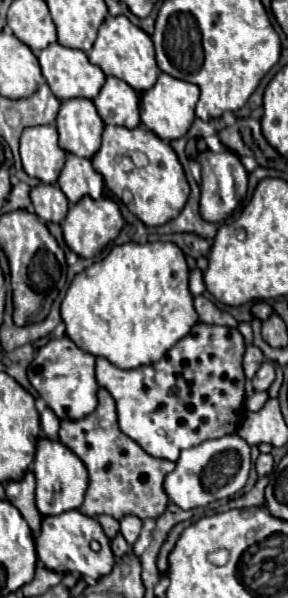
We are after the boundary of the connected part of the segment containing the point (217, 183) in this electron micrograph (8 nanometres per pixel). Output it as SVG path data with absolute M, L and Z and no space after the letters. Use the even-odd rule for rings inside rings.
M228 149L219 153L206 150L197 155L196 161L202 166L200 214L202 214L202 218L208 220L208 222L222 222L222 220L226 220L226 218L228 218L228 216L230 216L243 202L244 199L239 198L244 198L244 196L246 196L248 172L246 172L246 168L242 166L240 158L233 152L228 151ZM232 176L234 176L234 178L232 178ZM234 180L236 196L234 196Z

